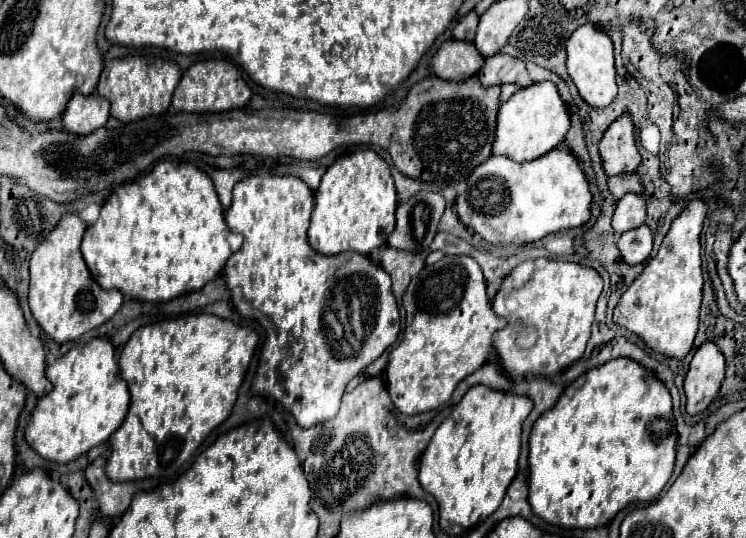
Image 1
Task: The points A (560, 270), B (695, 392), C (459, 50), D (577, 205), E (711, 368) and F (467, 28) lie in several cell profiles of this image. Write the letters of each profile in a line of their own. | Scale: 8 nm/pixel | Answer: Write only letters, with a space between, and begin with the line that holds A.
A
B E
C
D
F

